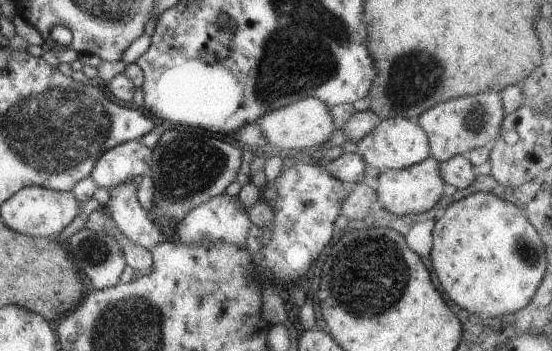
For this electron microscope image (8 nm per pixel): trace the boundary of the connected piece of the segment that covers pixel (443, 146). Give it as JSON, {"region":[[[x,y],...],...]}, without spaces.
{"region":[[[489,91],[442,102],[426,110],[416,121],[427,133],[431,156],[437,162],[443,162],[458,154],[467,155],[469,151],[478,147],[490,147],[492,141],[499,136],[504,118],[501,94]]]}

